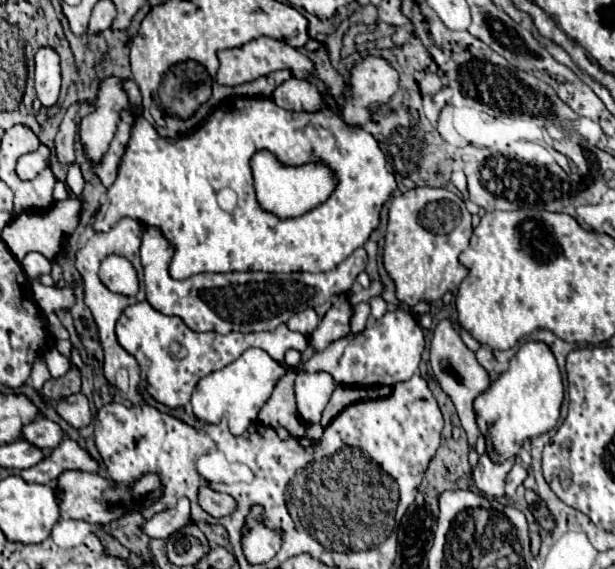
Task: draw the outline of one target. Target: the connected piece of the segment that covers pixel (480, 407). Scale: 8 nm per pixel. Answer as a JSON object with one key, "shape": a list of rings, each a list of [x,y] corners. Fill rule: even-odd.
{"shape":[[[542,341],[524,343],[512,357],[510,367],[500,375],[500,379],[492,383],[490,389],[474,401],[480,433],[490,435],[492,453],[496,455],[496,461],[502,463],[504,459],[516,457],[526,439],[550,431],[560,417],[562,399],[564,399],[562,377],[550,347]],[[488,415],[498,415],[494,425],[490,427],[486,423]]]}

